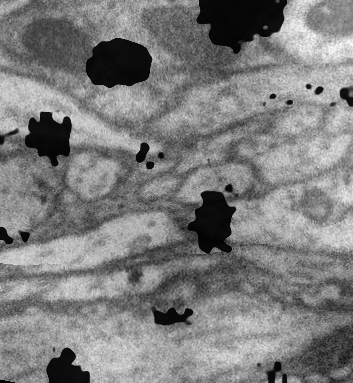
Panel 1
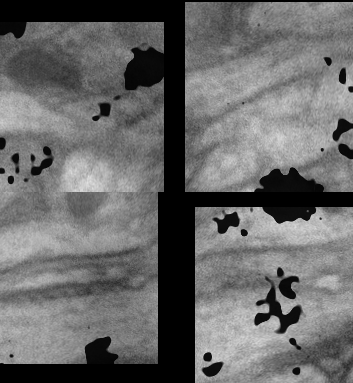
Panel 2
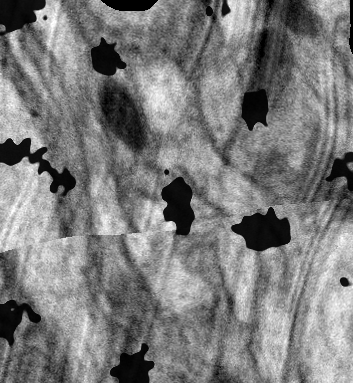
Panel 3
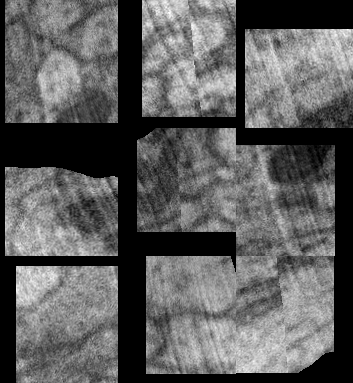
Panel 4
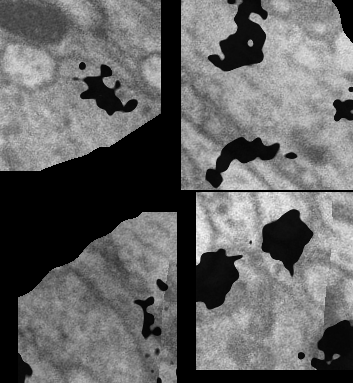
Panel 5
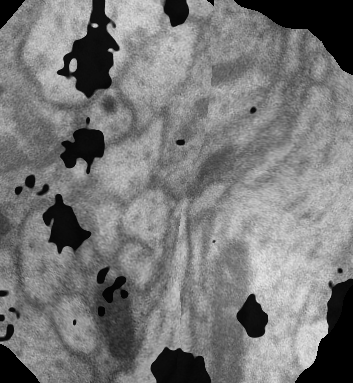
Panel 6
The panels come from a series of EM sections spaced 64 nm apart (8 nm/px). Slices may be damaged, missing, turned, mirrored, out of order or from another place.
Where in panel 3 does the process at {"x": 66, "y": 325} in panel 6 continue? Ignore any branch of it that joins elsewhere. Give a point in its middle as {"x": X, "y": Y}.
{"x": 164, "y": 96}

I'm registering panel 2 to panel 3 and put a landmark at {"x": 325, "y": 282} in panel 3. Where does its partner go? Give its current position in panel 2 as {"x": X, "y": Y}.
{"x": 309, "y": 19}

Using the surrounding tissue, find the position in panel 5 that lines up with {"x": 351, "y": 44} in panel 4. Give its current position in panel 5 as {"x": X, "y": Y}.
{"x": 151, "y": 238}

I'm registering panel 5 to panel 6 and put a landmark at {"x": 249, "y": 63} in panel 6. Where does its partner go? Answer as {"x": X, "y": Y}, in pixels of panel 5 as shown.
{"x": 83, "y": 305}

